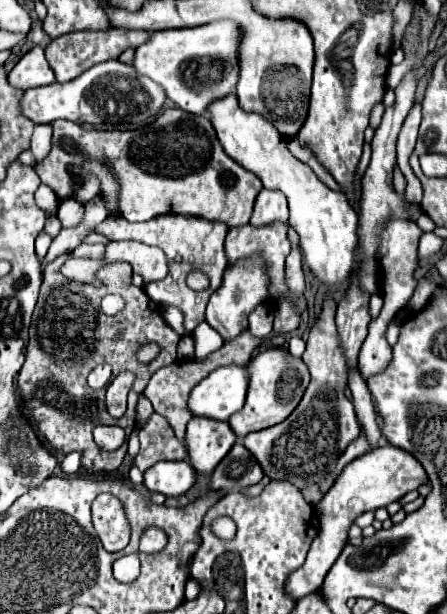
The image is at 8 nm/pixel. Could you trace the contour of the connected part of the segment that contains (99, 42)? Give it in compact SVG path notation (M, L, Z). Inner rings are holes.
M110 28L110 30L86 30L86 32L70 32L62 38L54 38L44 50L46 50L46 58L50 62L50 68L56 74L56 82L68 82L76 76L80 76L86 68L100 64L104 60L112 60L118 58L126 48L130 46L140 46L142 42L150 40L150 32L142 32L142 30L120 30L120 28Z

